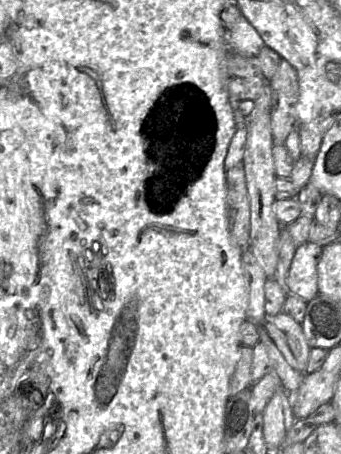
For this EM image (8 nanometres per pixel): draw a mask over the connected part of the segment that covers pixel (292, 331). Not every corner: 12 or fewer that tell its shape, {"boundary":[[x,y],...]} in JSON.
{"boundary":[[283,311],[267,319],[307,373],[311,351],[302,326]]}

